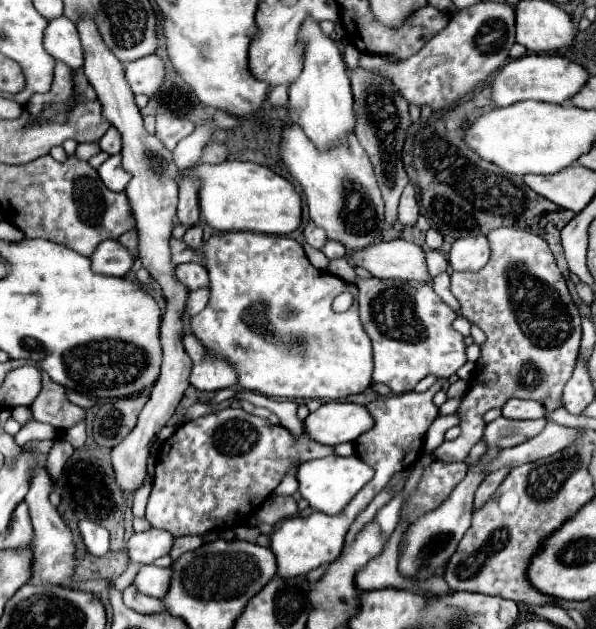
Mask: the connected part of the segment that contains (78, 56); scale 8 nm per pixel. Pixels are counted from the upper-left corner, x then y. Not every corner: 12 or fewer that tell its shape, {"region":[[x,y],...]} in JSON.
{"region":[[66,17],[48,21],[44,49],[70,69],[84,65],[80,35]]}

